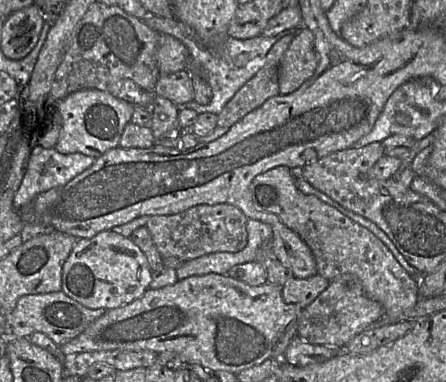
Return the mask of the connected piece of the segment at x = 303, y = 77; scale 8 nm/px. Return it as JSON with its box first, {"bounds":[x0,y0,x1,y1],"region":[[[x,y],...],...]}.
{"bounds":[279,27,317,95],"region":[[[302,27],[280,62],[279,93],[287,95],[296,91],[313,76],[317,66],[315,36],[309,28]]]}

